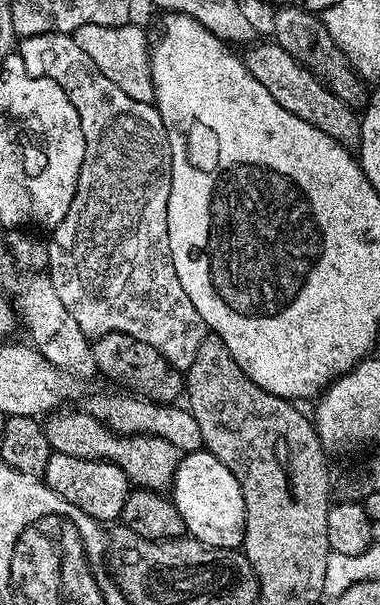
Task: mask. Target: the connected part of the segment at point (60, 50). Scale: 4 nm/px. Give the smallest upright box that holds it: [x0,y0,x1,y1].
[16,31,208,345]

